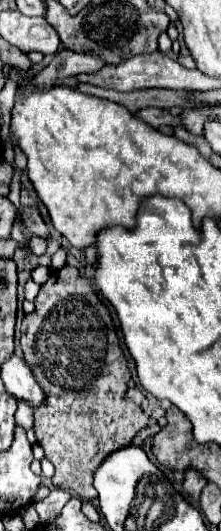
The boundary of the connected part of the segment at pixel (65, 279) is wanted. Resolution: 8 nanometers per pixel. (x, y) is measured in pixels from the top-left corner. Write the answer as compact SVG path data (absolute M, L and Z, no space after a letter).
M72 265L52 271L50 279L42 285L34 305L34 313L26 315L28 321L24 321L20 339L24 361L48 397L44 407L34 409L34 433L46 453L46 459L56 469L52 483L82 499L96 499L92 473L100 467L100 461L104 461L108 453L130 445L132 437L148 423L148 415L132 399L126 397L130 369L120 347L118 329L108 303L100 299L98 305L96 287L88 283L88 277L82 277Z

